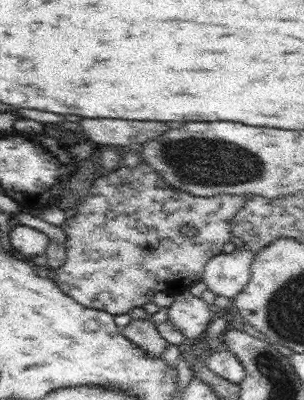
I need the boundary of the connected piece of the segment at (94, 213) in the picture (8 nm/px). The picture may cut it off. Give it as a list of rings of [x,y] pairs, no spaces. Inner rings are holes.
[[[141,160],[136,166],[128,166],[123,164],[115,171],[103,174],[92,184],[89,195],[83,200],[78,200],[78,206],[75,209],[77,212],[70,220],[65,220],[61,228],[67,233],[67,241],[65,242],[67,260],[65,264],[58,269],[53,270],[52,277],[57,283],[57,286],[69,296],[72,296],[78,303],[89,308],[106,310],[107,312],[119,314],[128,313],[132,308],[143,307],[153,299],[157,292],[169,290],[171,286],[180,286],[182,291],[189,290],[197,281],[201,280],[204,268],[210,258],[222,252],[223,246],[230,242],[233,238],[231,225],[232,220],[236,217],[237,212],[246,204],[246,197],[243,195],[220,194],[210,197],[200,197],[183,190],[174,189],[169,186],[149,163]],[[181,226],[193,226],[198,230],[196,236],[183,236],[181,234]]]

